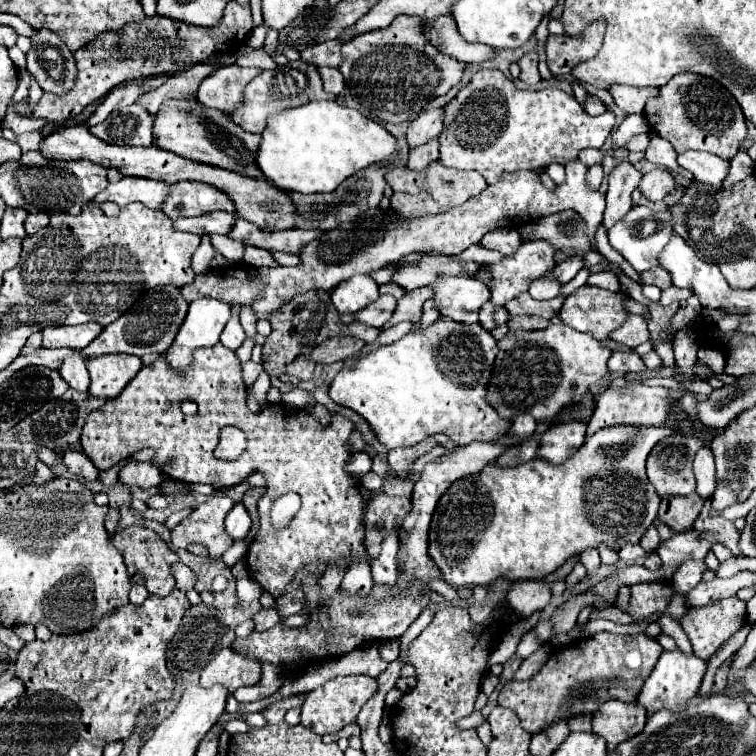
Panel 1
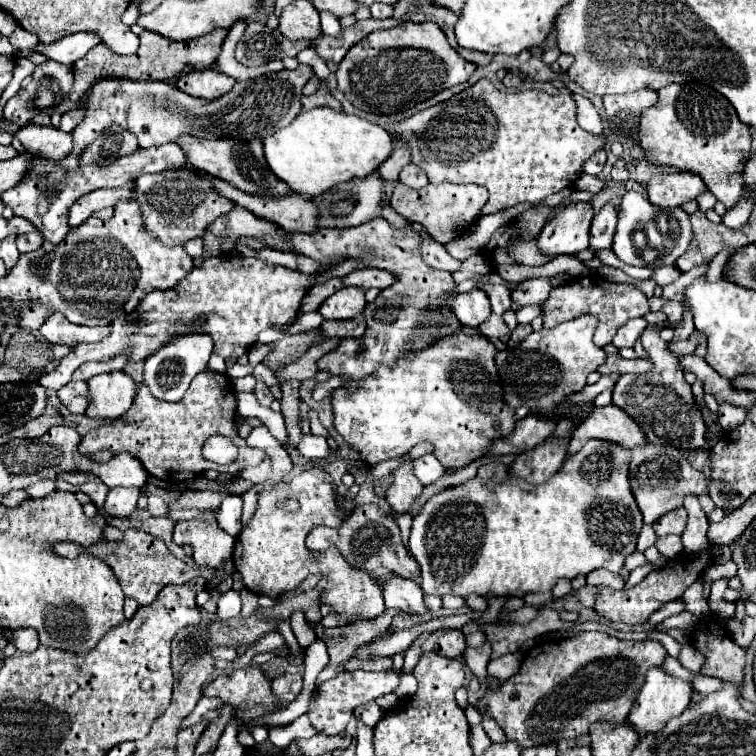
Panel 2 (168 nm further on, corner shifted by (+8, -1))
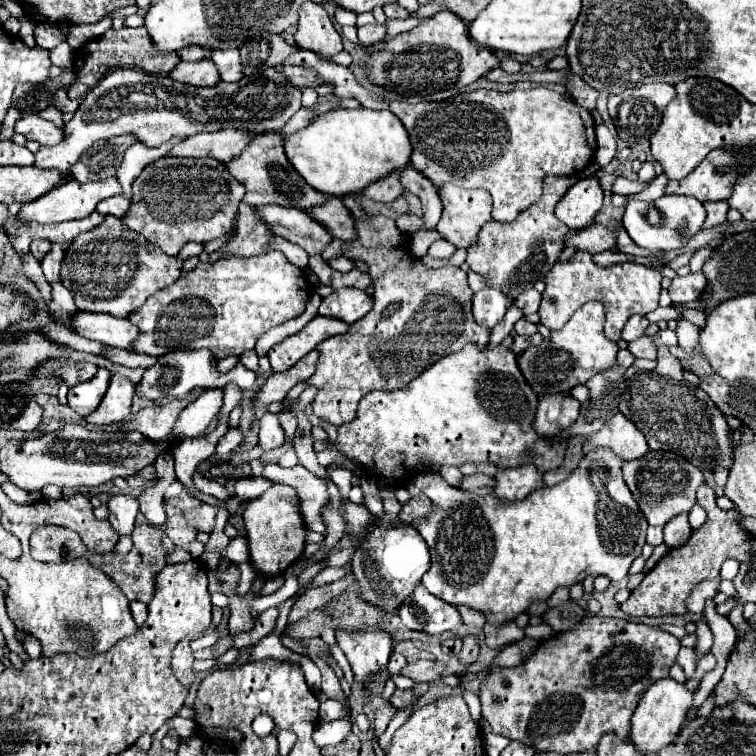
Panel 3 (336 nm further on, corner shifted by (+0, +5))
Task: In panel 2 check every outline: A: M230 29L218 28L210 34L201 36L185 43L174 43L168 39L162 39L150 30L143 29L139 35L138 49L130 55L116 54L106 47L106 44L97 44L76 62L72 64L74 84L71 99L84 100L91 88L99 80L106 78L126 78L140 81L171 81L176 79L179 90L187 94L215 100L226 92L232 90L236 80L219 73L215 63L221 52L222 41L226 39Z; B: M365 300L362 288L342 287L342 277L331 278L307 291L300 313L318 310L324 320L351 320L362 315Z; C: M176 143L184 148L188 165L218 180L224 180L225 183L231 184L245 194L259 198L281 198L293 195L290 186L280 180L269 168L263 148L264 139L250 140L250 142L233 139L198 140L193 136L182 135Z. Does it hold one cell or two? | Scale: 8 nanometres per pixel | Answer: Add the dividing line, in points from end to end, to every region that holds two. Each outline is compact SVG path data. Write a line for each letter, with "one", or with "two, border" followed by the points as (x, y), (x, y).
A: two, border (214, 66), (197, 70), (188, 69), (175, 78)
B: two, border (342, 287), (329, 295), (318, 306), (318, 309)
C: one

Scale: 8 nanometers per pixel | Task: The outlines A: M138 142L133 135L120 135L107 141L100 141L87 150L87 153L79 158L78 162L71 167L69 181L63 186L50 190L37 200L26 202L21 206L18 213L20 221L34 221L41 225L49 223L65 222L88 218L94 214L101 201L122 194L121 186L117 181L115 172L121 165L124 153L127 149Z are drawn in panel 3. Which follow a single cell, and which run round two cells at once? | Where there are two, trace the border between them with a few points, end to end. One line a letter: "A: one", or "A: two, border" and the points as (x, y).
A: two, border (114, 176), (85, 182), (70, 178)

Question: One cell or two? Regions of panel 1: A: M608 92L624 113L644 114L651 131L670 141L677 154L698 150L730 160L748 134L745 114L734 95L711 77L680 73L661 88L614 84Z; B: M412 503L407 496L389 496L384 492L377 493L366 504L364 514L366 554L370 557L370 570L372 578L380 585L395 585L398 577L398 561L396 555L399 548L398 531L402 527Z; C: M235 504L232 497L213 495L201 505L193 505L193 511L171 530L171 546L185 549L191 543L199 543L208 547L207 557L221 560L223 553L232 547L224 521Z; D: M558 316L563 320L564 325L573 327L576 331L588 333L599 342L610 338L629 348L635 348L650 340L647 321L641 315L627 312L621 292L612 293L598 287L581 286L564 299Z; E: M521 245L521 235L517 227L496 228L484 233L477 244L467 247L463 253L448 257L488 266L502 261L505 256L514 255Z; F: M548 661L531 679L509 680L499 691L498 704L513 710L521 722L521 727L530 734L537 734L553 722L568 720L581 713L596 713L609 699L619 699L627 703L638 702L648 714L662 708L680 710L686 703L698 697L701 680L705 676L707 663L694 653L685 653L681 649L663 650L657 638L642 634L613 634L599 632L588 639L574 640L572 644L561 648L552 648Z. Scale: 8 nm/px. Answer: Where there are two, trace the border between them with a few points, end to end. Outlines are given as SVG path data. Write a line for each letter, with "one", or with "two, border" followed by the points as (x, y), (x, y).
A: two, border (658, 88), (657, 94), (645, 103), (644, 113)
B: two, border (397, 534), (391, 531), (380, 542), (378, 554), (370, 558)
C: one
D: two, border (628, 313), (624, 321), (608, 335), (609, 337)
E: two, border (477, 244), (499, 250), (505, 255)
F: two, border (664, 650), (660, 653), (646, 677), (636, 696), (636, 701)

